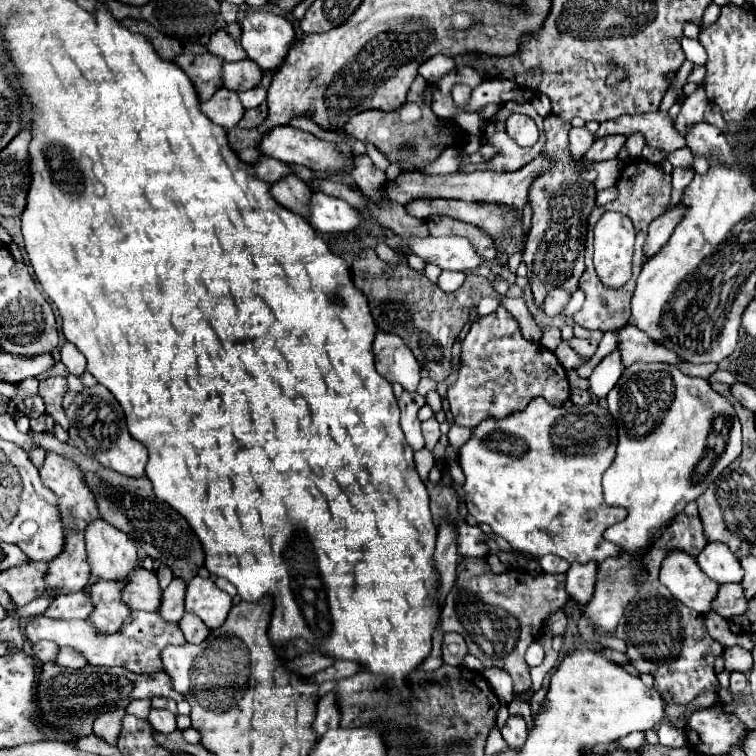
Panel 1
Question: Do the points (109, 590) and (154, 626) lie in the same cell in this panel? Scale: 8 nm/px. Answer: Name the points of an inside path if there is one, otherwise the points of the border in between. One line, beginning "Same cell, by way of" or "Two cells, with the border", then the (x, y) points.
Two cells, with the border (87, 619), (97, 632), (103, 634), (112, 634), (120, 630), (120, 627), (123, 626), (123, 624), (127, 621), (127, 618), (130, 616), (131, 610)

